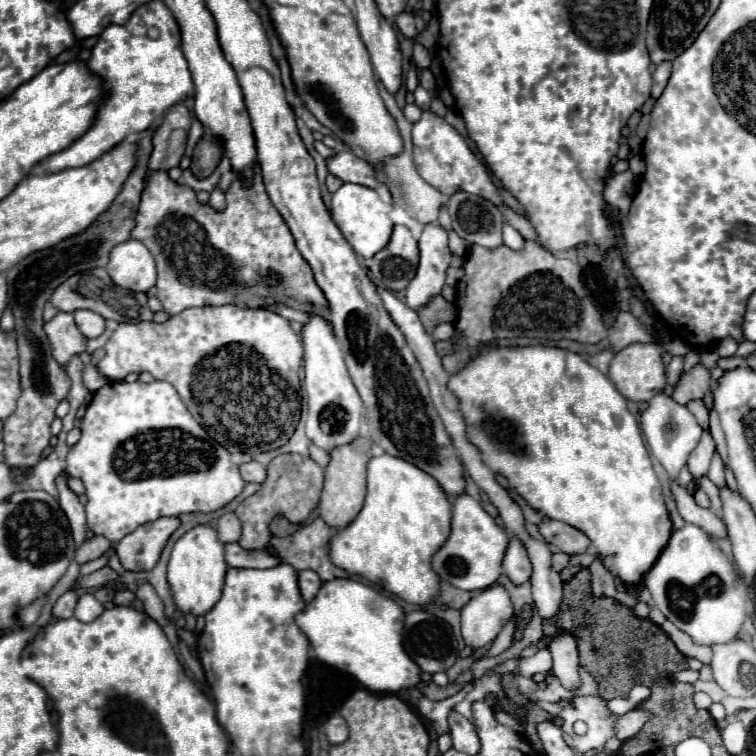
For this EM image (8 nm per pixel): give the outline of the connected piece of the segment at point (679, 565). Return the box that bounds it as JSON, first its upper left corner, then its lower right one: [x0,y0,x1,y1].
[644,524,746,646]

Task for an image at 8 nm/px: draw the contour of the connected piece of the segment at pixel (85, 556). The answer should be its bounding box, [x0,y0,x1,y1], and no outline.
[76,536,110,564]

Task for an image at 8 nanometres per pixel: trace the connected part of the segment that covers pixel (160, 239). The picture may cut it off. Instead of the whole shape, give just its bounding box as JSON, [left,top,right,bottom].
[132,164,328,316]

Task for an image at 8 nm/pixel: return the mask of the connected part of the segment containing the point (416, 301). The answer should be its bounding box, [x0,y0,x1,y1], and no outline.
[404,224,452,310]

